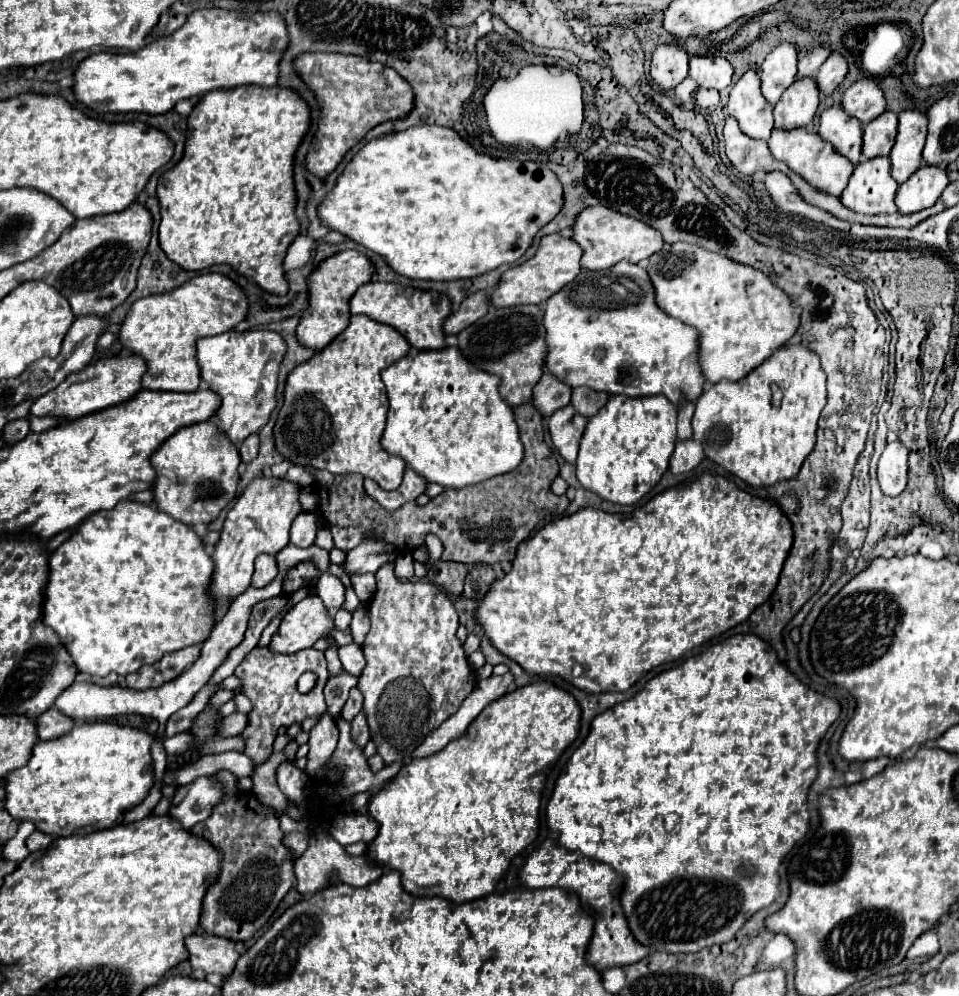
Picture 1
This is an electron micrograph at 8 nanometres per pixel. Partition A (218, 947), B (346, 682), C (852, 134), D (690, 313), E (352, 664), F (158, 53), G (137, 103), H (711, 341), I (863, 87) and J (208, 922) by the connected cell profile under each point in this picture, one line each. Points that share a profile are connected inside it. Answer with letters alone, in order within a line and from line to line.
A
B
C
D H
E
F G
I
J

